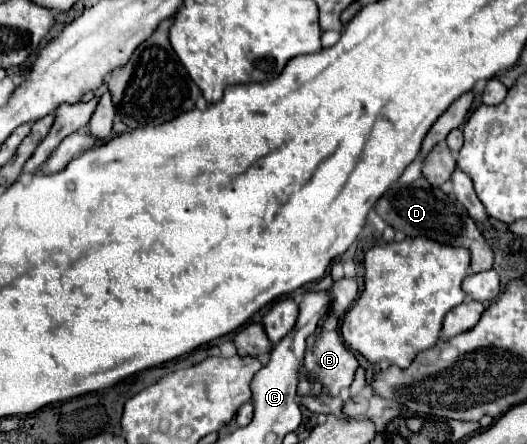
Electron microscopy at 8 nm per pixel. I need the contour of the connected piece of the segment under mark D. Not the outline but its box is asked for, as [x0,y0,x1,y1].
[376,178,494,274]

